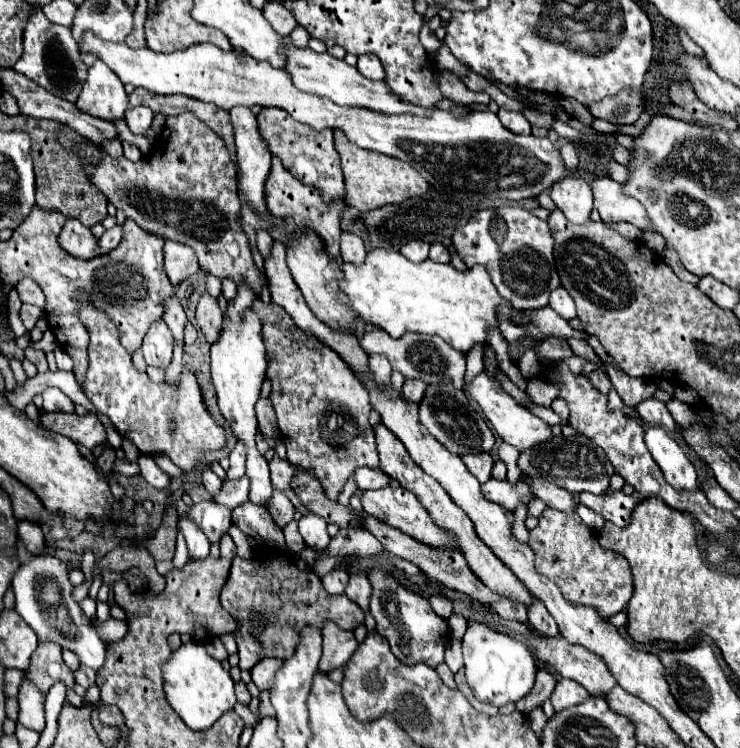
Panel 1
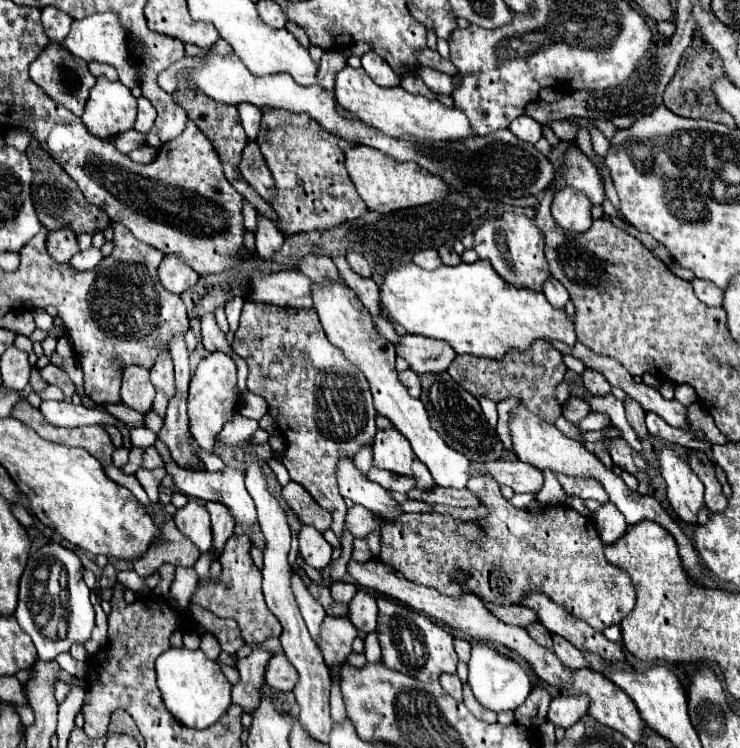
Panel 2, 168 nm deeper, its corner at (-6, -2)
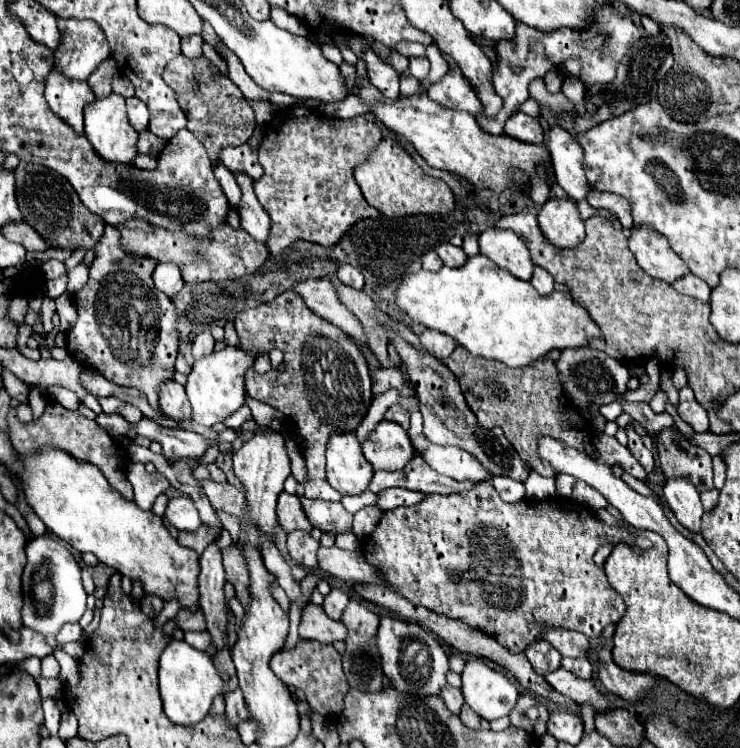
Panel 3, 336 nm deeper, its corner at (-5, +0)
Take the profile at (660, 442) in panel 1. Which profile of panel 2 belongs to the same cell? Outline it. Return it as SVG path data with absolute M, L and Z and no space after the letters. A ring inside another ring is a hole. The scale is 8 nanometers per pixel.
M660 444L656 448L656 456L660 460L660 472L668 486L666 496L674 512L682 520L696 524L696 514L704 506L704 484L672 446Z

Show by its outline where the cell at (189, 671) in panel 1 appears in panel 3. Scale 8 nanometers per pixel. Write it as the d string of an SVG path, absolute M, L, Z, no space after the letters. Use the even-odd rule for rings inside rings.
M171 640L159 658L159 690L165 714L175 724L195 724L205 718L209 706L217 694L221 694L223 680L217 674L211 658L205 652L195 650L185 640Z

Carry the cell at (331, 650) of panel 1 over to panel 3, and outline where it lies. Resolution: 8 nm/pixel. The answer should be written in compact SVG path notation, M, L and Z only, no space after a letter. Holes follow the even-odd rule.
M307 602L301 612L301 624L299 624L299 636L303 640L317 640L323 644L333 644L335 640L343 640L347 634L345 626L341 622L331 620L321 606Z

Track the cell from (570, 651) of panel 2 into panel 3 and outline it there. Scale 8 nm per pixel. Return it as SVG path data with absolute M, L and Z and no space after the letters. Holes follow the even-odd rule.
M563 658L561 666L573 674L577 674L577 678L589 680L591 678L591 664L589 660L577 660L577 658Z

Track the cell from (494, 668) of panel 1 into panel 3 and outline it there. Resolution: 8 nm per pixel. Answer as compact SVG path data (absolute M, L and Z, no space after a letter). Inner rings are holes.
M479 658L467 660L465 670L461 672L461 680L465 704L477 716L489 722L507 716L519 696L517 686L513 686L513 682L505 674L491 670Z

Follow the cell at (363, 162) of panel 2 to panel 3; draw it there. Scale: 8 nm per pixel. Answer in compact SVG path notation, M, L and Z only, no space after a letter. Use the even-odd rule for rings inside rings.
M385 138L371 154L369 162L355 168L355 180L361 186L365 200L387 218L417 214L447 216L455 208L455 194L451 188L443 180L427 176L421 166L417 166L417 162L405 152L405 148L393 138Z

